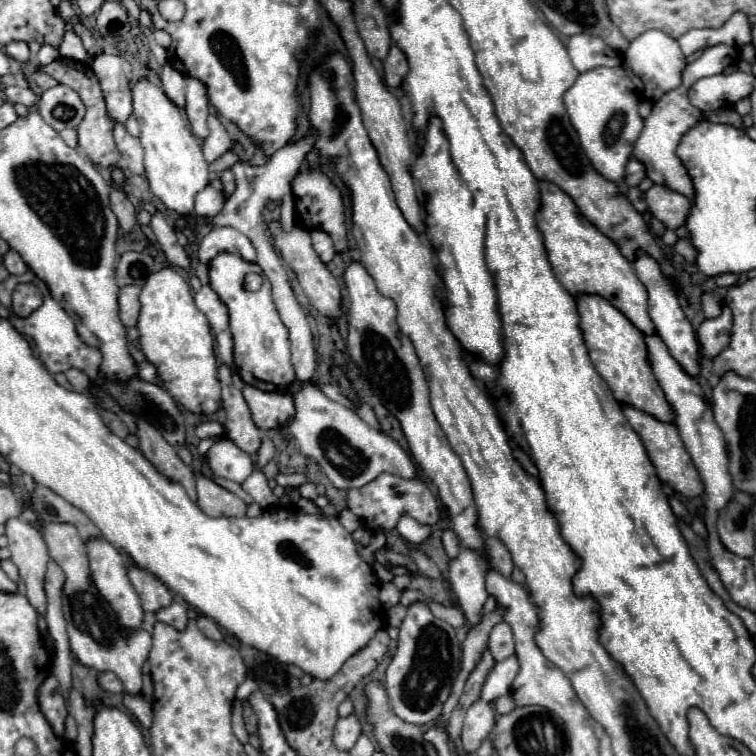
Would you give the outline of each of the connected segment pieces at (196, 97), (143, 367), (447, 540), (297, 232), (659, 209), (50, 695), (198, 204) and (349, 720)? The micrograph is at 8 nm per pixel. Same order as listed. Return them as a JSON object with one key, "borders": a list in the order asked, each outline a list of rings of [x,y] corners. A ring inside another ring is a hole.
{"borders":[[[[189,77],[189,85],[195,85],[187,89],[187,117],[191,123],[191,131],[197,137],[205,139],[209,133],[207,129],[207,87],[195,77]]],[[[147,361],[137,363],[137,369],[139,369],[139,377],[141,377],[141,379],[145,379],[145,381],[149,381],[149,383],[161,385],[161,381],[159,381],[159,377],[157,377],[157,369],[155,369],[151,363],[147,363]]],[[[445,529],[441,541],[443,541],[443,547],[445,547],[447,557],[449,557],[449,559],[455,559],[457,553],[459,553],[459,549],[461,549],[461,543],[459,543],[455,531],[453,531],[453,529]]],[[[271,221],[269,223],[269,233],[273,237],[273,245],[275,245],[275,251],[281,253],[283,261],[287,263],[287,267],[291,267],[299,279],[299,285],[301,289],[305,291],[305,295],[309,297],[311,305],[327,315],[327,317],[337,317],[339,315],[339,303],[341,303],[341,293],[339,293],[339,283],[335,281],[335,277],[331,275],[331,271],[327,269],[327,265],[319,259],[319,255],[315,253],[313,245],[311,245],[311,235],[307,229],[301,229],[301,227],[295,227],[291,231],[283,231],[281,223],[279,221]]],[[[653,185],[645,193],[645,201],[649,211],[667,227],[677,229],[685,223],[689,211],[689,199],[677,191],[667,189],[665,185]]],[[[49,675],[37,693],[37,701],[39,707],[45,715],[45,719],[51,723],[53,731],[61,737],[63,735],[63,723],[67,717],[67,707],[65,707],[65,699],[57,693],[57,679],[53,675]]],[[[207,185],[203,191],[197,193],[195,197],[195,215],[199,217],[213,217],[217,215],[217,211],[221,211],[225,203],[225,195],[217,189],[213,189],[211,185]]],[[[347,715],[347,717],[339,717],[337,723],[335,723],[335,731],[333,731],[333,743],[337,749],[341,751],[349,751],[357,737],[361,735],[361,725],[359,725],[359,719],[357,715]]]]}

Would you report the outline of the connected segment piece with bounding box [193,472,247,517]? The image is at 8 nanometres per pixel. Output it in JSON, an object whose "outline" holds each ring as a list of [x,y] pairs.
{"outline":[[[195,472],[193,475],[195,475],[195,493],[197,493],[197,501],[193,503],[201,507],[203,513],[207,513],[209,517],[243,517],[245,515],[247,505],[237,495],[223,489],[209,477],[203,477],[203,475],[198,477]]]}

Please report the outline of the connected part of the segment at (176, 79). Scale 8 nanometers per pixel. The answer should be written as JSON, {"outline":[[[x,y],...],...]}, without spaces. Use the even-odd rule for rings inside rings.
{"outline":[[[163,65],[161,81],[163,81],[163,91],[167,93],[167,97],[177,107],[185,107],[185,75],[173,69],[171,65]]]}

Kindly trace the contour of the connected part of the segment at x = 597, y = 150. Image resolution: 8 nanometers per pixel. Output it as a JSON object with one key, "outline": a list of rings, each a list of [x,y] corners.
{"outline":[[[597,67],[591,71],[585,71],[577,77],[575,85],[563,95],[567,113],[571,117],[571,123],[579,135],[579,141],[585,149],[585,155],[591,159],[593,167],[615,185],[623,187],[623,175],[625,165],[631,157],[633,143],[637,141],[637,135],[641,133],[643,119],[637,113],[641,93],[637,87],[633,87],[633,81],[629,75],[625,75],[623,67]]]}

